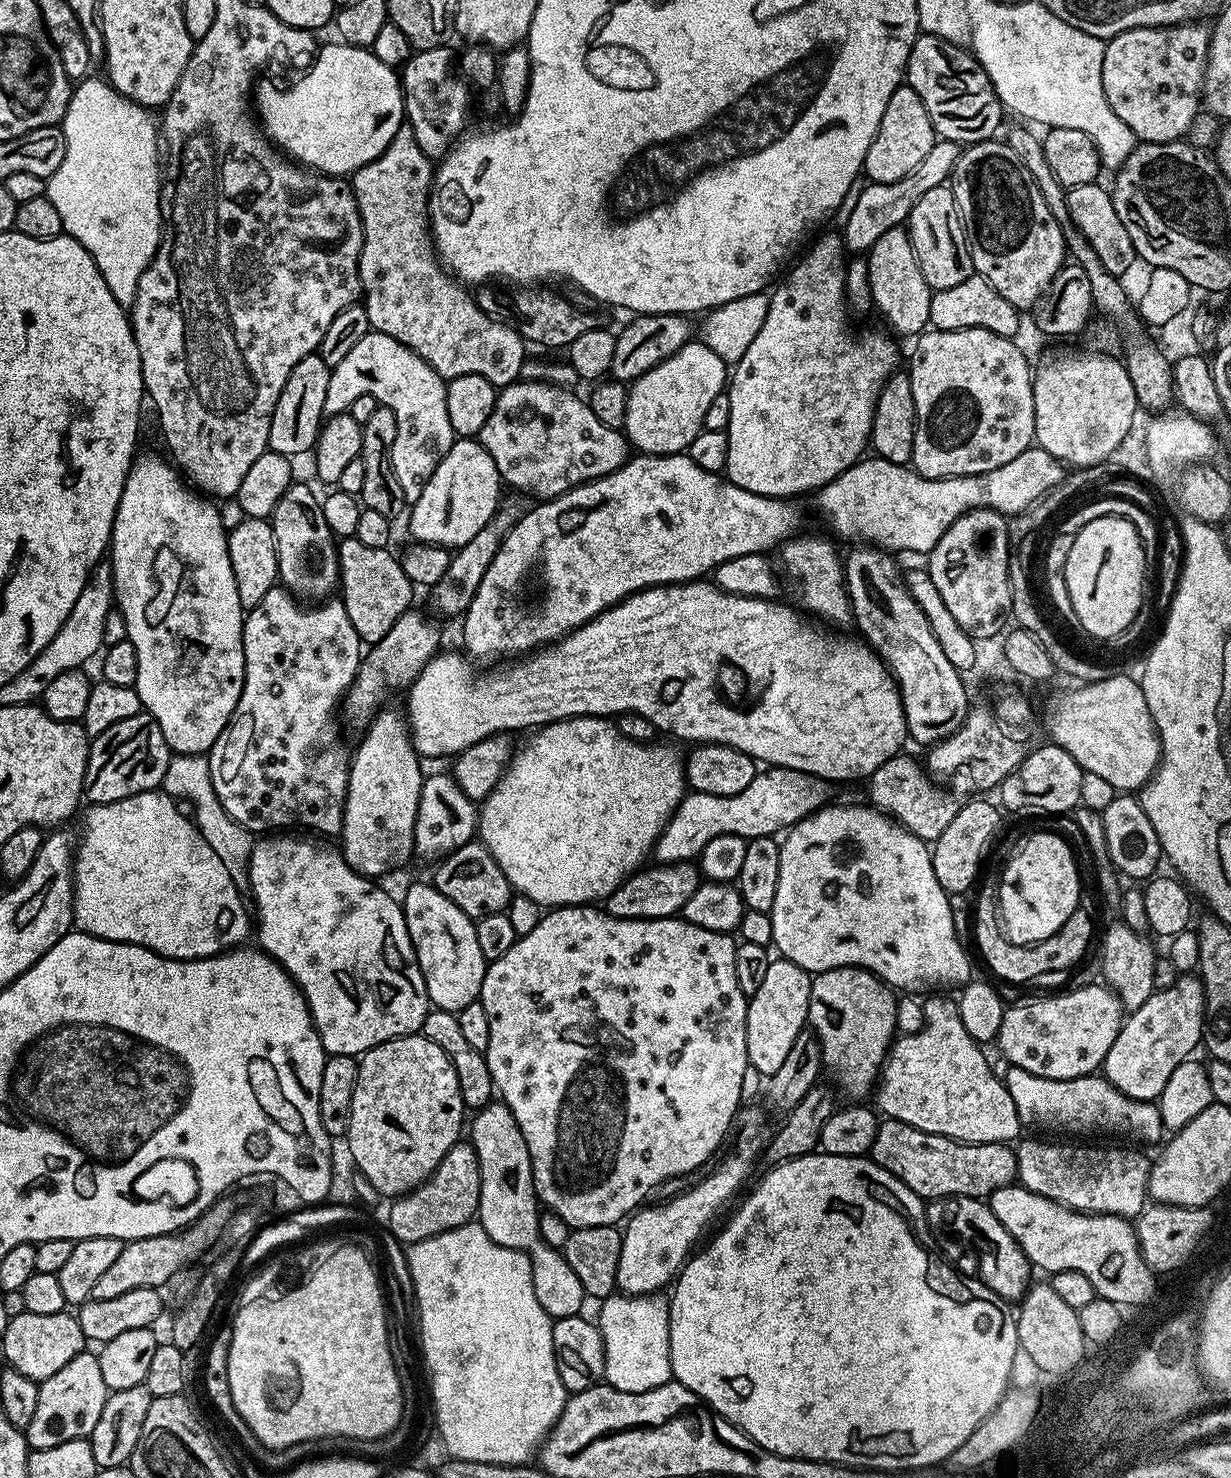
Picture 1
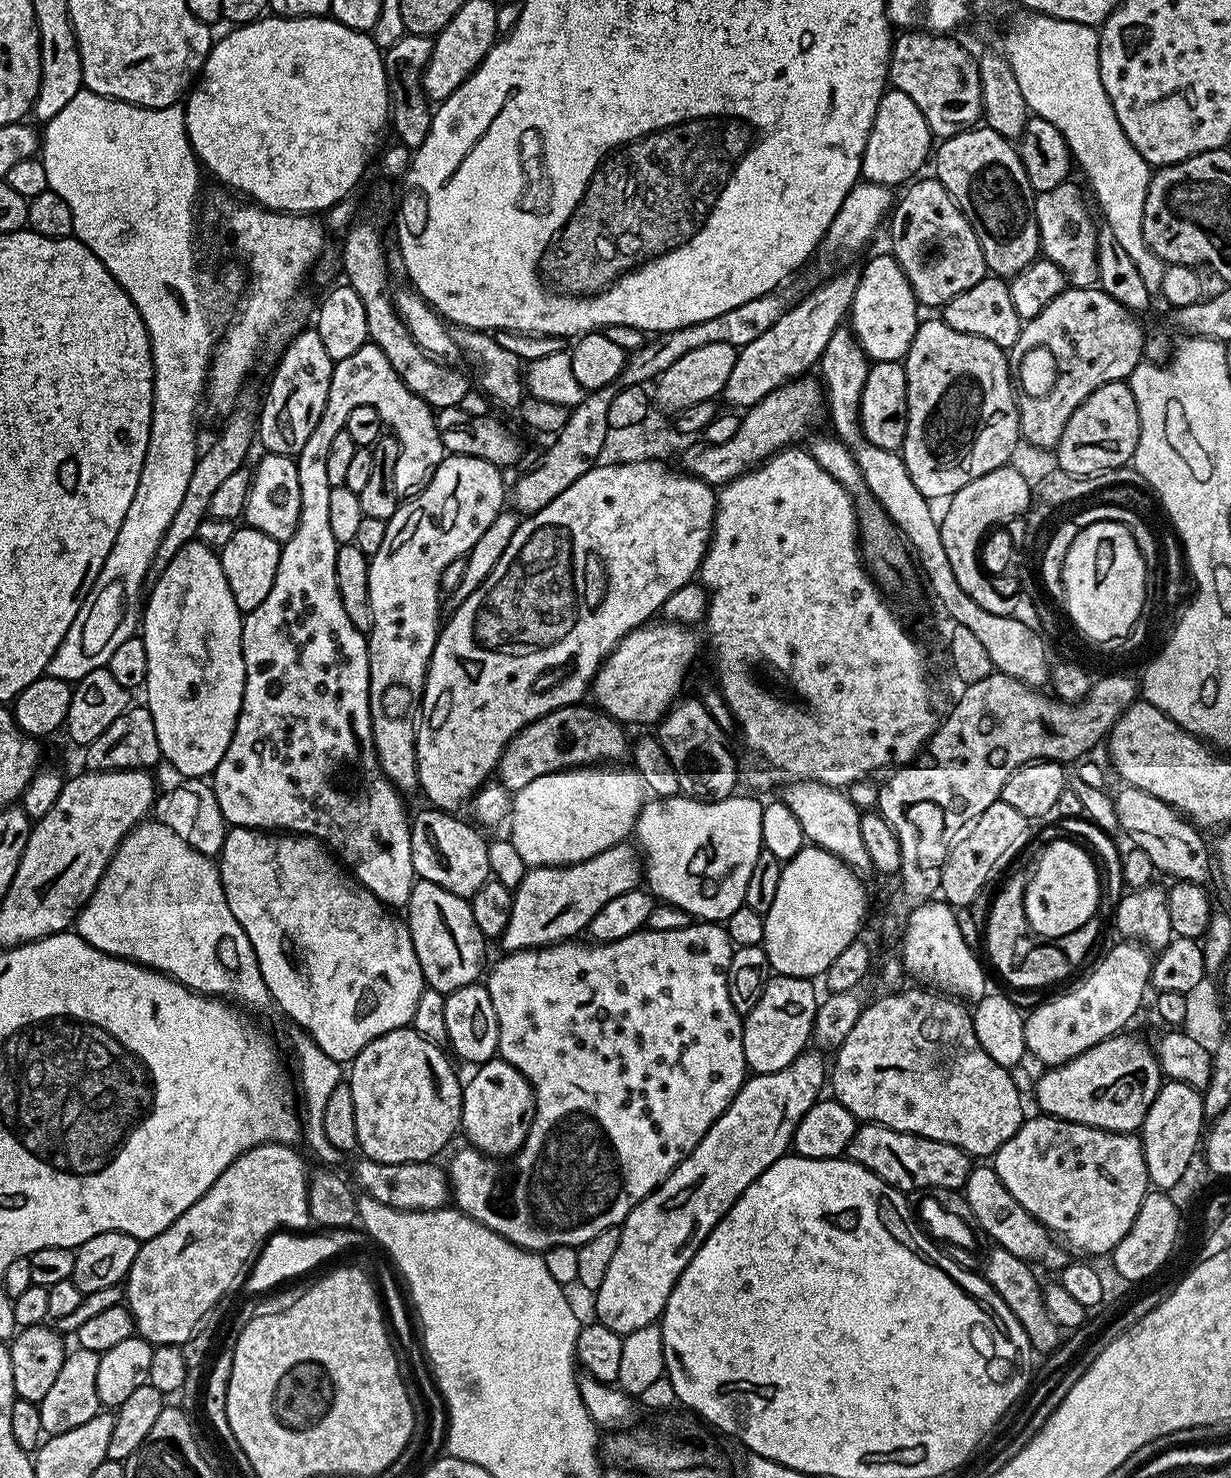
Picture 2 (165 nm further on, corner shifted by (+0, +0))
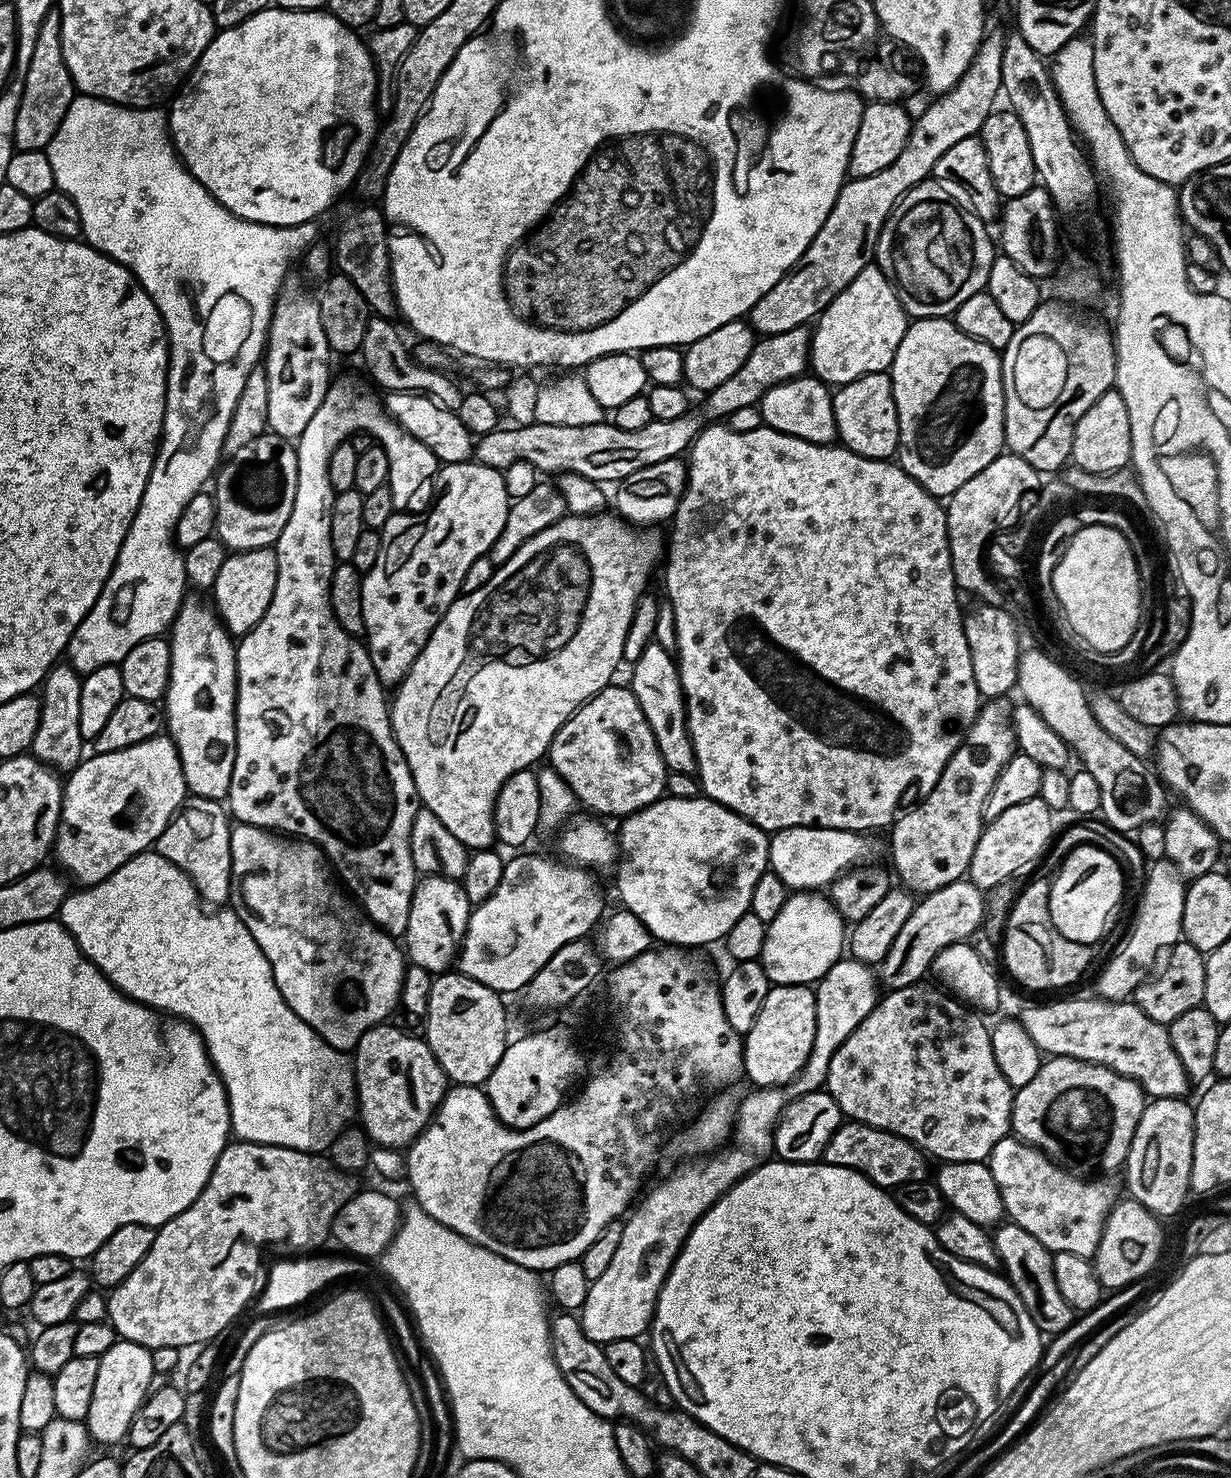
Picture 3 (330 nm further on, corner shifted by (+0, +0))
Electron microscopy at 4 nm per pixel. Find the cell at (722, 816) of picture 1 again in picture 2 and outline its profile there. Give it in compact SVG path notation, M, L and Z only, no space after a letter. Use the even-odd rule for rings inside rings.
M625 842L610 846L610 850L602 850L602 854L594 854L594 858L586 858L586 862L567 864L561 868L529 868L522 882L512 893L512 909L510 923L506 925L498 944L504 947L505 953L521 952L527 948L547 948L550 944L571 941L579 932L583 933L588 924L618 894L626 894L630 890L641 887L642 857L631 843Z

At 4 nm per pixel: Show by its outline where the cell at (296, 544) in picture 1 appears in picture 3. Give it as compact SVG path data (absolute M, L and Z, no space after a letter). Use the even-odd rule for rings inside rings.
M268 430L219 465L214 476L215 484L216 531L214 535L216 539L223 542L225 548L232 552L273 547L278 534L282 534L282 526L286 526L290 518L290 510L294 510L294 494L298 490L296 445L293 441L275 436L271 430Z

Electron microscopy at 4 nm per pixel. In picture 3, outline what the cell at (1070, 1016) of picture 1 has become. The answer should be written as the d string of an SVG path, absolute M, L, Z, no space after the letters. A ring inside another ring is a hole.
M1165 858L1151 861L1144 877L1144 893L1134 904L1136 917L1132 920L1132 929L1129 930L1128 937L1121 944L1117 943L1107 957L1108 965L1101 970L1100 977L1096 980L1097 997L1127 1001L1135 993L1136 987L1153 975L1161 957L1180 943L1185 891L1186 881L1171 860Z

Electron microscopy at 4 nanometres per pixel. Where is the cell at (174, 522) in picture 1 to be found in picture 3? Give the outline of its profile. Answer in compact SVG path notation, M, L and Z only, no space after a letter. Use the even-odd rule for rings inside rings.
M185 602L180 605L174 618L167 637L170 646L170 678L168 689L164 691L162 711L166 717L167 735L176 743L189 793L223 801L230 790L230 774L234 770L236 753L236 644L219 616L205 604Z

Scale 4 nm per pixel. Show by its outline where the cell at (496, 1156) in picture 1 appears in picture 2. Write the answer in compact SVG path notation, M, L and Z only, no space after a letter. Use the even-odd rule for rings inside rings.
M488 1060L463 1085L460 1128L468 1135L468 1144L489 1158L512 1158L526 1142L536 1113L536 1095L532 1084L510 1062Z

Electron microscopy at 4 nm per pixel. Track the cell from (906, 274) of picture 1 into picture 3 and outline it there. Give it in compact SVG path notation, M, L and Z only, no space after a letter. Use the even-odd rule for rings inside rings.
M869 266L826 306L815 321L812 333L812 355L810 368L817 380L824 381L829 386L849 384L866 374L888 372L892 366L892 359L898 350L898 342L902 342L902 334L906 334L910 317L905 312L902 302L896 293L896 287L886 278L881 268Z

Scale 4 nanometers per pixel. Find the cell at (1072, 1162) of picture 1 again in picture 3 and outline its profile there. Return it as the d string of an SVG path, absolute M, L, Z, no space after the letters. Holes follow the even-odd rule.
M1012 1134L1000 1139L998 1146L994 1146L994 1150L988 1155L986 1163L994 1174L994 1182L998 1182L1004 1211L1011 1223L1022 1226L1022 1230L1034 1234L1034 1238L1038 1238L1038 1242L1042 1242L1042 1246L1046 1246L1054 1254L1065 1252L1089 1258L1095 1257L1104 1223L1118 1199L1115 1186L1108 1181L1111 1179L1073 1176L1071 1172L1058 1167L1046 1153L1025 1144L1023 1140L1016 1139Z

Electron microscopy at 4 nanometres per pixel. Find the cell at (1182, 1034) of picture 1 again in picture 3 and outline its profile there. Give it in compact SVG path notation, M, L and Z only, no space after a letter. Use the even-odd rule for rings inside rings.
M1054 1056L1041 1063L1038 1074L1034 1074L1031 1082L1015 1089L1012 1097L1011 1131L1016 1139L1046 1153L1058 1167L1071 1172L1073 1176L1092 1178L1097 1174L1119 1173L1128 1161L1131 1140L1134 1138L1134 1130L1138 1130L1145 1103L1146 1093L1138 1082L1101 1064Z

